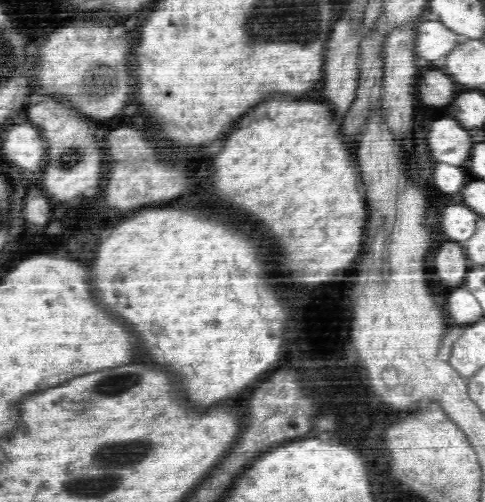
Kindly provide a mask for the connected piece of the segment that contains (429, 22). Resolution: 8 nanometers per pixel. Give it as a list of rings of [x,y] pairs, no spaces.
[[[427,16],[418,23],[415,55],[439,63],[455,47],[467,41],[463,34],[448,29],[437,18]]]

